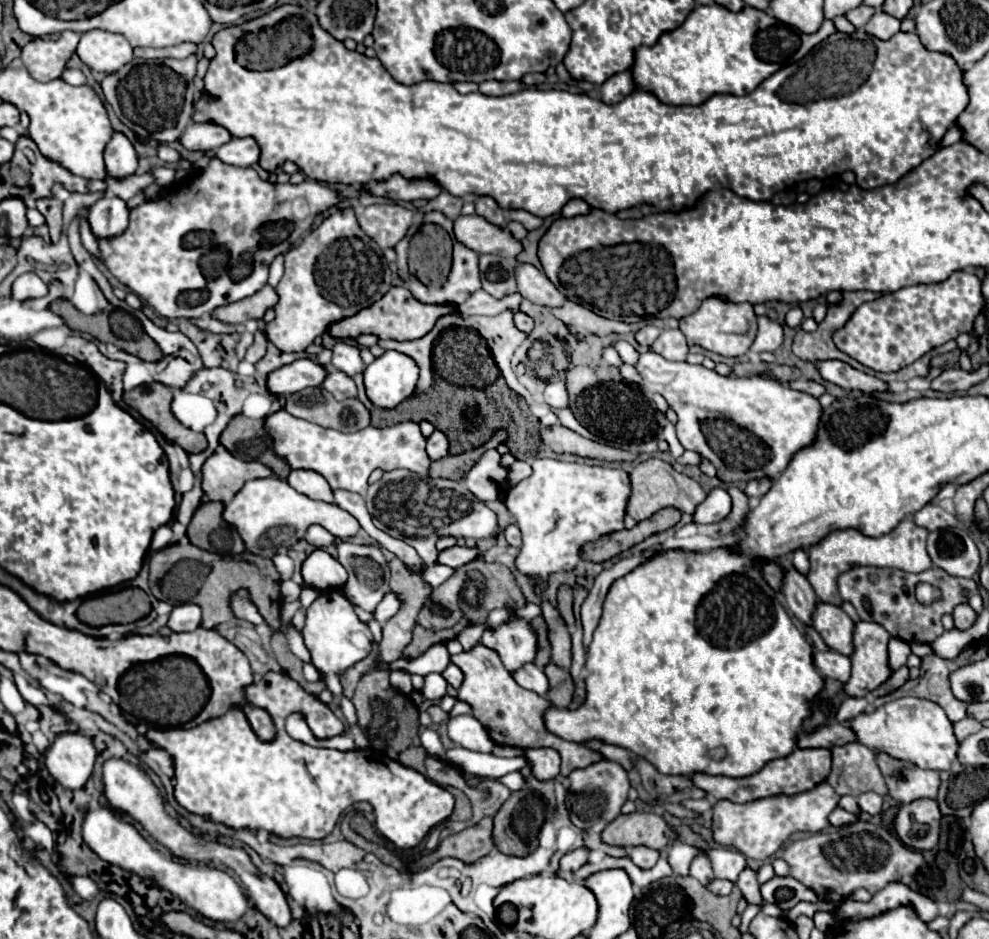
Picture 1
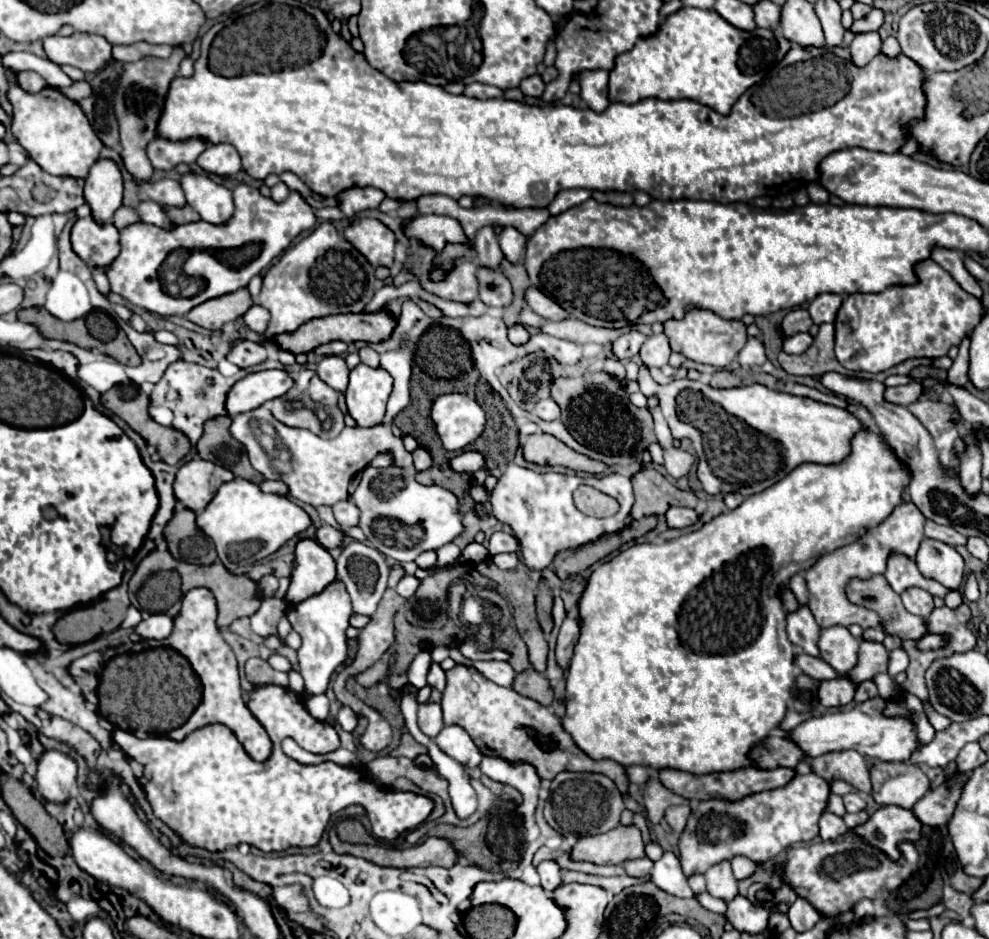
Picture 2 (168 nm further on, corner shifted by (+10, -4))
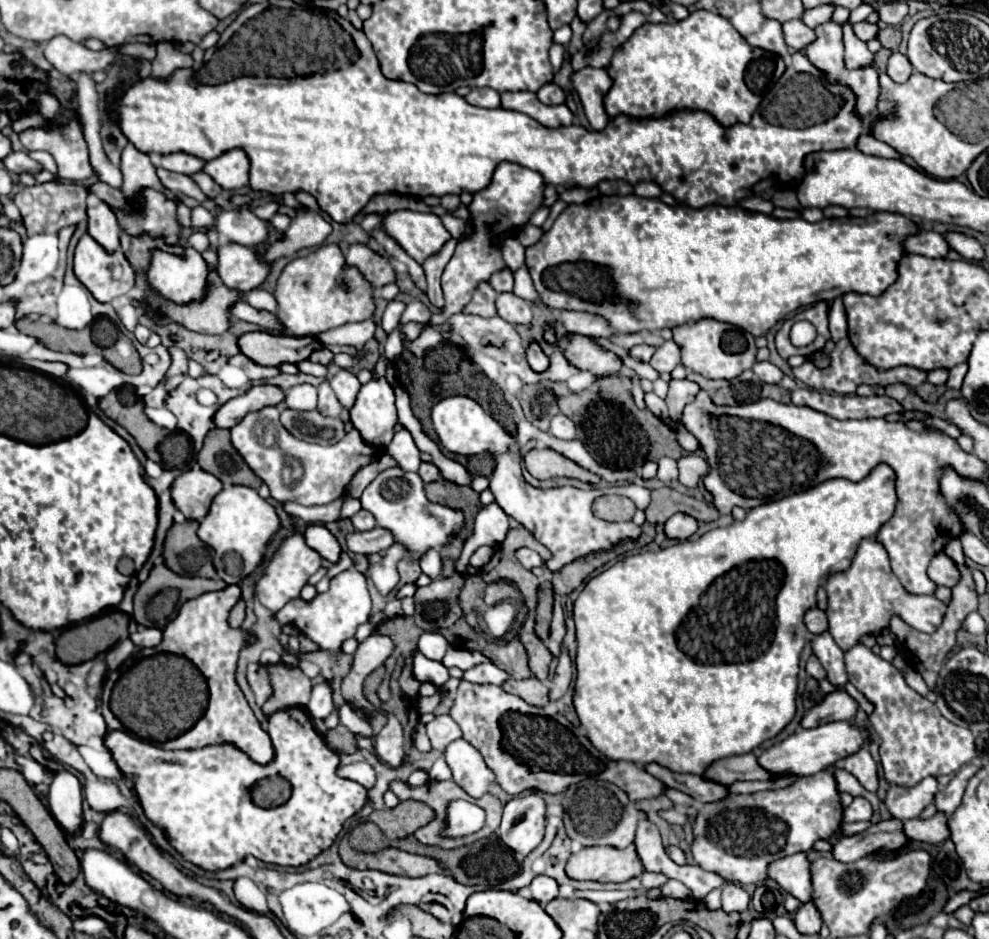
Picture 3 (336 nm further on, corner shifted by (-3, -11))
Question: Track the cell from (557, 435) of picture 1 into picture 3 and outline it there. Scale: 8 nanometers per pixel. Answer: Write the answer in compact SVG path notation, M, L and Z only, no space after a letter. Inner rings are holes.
M541 448L541 450L529 450L525 454L525 468L529 470L529 474L533 478L539 480L549 480L549 478L575 478L581 482L589 482L589 484L597 484L601 478L581 466L577 466L575 462L567 460L565 456L557 454L551 448Z

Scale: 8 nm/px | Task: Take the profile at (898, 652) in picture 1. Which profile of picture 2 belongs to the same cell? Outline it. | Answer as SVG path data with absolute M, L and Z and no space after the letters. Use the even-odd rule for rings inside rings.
M862 641L860 653L858 653L858 663L848 675L852 677L854 683L862 683L866 679L872 679L878 673L886 673L888 661L890 661L890 651L882 643Z

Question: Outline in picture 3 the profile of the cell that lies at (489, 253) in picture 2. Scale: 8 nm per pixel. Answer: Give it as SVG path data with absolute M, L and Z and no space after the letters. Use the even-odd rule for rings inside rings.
M505 268L505 270L497 272L497 274L493 274L489 284L493 286L495 292L511 292L513 290L513 274Z

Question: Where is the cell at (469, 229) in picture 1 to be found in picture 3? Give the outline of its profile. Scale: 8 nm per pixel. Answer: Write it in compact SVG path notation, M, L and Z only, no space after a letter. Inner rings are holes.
M411 210L387 212L381 228L419 264L423 264L451 238L439 216Z

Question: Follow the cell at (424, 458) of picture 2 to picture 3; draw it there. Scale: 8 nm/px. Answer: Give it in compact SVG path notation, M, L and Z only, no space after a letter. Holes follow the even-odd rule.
M421 462L417 474L423 478L423 482L435 482L441 476L439 470L437 470L437 466L435 464L427 464L427 462Z

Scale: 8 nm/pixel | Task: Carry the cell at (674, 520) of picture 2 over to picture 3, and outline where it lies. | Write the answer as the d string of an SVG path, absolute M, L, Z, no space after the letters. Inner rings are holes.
M673 514L667 522L665 522L665 536L667 538L675 538L675 540L687 540L691 534L695 534L697 530L697 520L687 516L687 514Z

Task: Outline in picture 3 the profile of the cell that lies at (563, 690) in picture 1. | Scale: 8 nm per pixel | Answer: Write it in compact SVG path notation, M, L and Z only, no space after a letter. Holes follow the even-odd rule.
M535 676L525 678L525 680L509 678L509 680L503 682L501 688L509 694L523 698L527 704L533 704L533 706L545 706L549 702L549 698L547 698L549 688L543 682L539 682Z

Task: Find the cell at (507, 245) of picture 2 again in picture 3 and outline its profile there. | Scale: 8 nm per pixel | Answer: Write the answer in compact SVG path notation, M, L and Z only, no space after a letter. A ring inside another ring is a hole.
M519 268L515 274L515 288L513 288L513 294L517 294L519 298L525 298L527 302L537 302L537 290L533 288L533 282L531 282L531 276L527 272L527 268Z

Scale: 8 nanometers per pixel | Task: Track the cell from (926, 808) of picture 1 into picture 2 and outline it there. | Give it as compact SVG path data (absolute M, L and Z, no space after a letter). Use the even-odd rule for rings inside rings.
M898 805L880 807L864 825L856 827L854 833L862 835L870 845L882 849L890 859L898 859L898 843L912 841L916 843L922 833L922 823L916 819L912 809Z

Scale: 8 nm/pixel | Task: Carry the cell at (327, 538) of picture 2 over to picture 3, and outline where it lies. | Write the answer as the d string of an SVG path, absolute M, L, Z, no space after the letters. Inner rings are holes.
M379 526L373 530L367 530L367 532L353 532L347 536L347 550L357 552L357 554L381 552L393 544L395 544L393 534L385 528L379 528Z

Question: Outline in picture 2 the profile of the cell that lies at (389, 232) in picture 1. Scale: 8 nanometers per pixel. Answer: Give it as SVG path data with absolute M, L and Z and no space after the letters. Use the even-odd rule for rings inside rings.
M362 217L354 219L346 229L344 237L372 263L392 267L394 261L394 233L378 219Z

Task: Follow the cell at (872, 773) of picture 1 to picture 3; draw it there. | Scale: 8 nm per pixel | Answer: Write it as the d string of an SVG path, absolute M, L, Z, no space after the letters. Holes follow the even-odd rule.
M865 746L861 750L857 750L857 754L851 754L851 756L845 756L841 760L837 760L835 766L851 772L861 782L861 786L865 790L877 792L877 786L879 786L877 764L875 764L873 756L869 754L869 750Z

